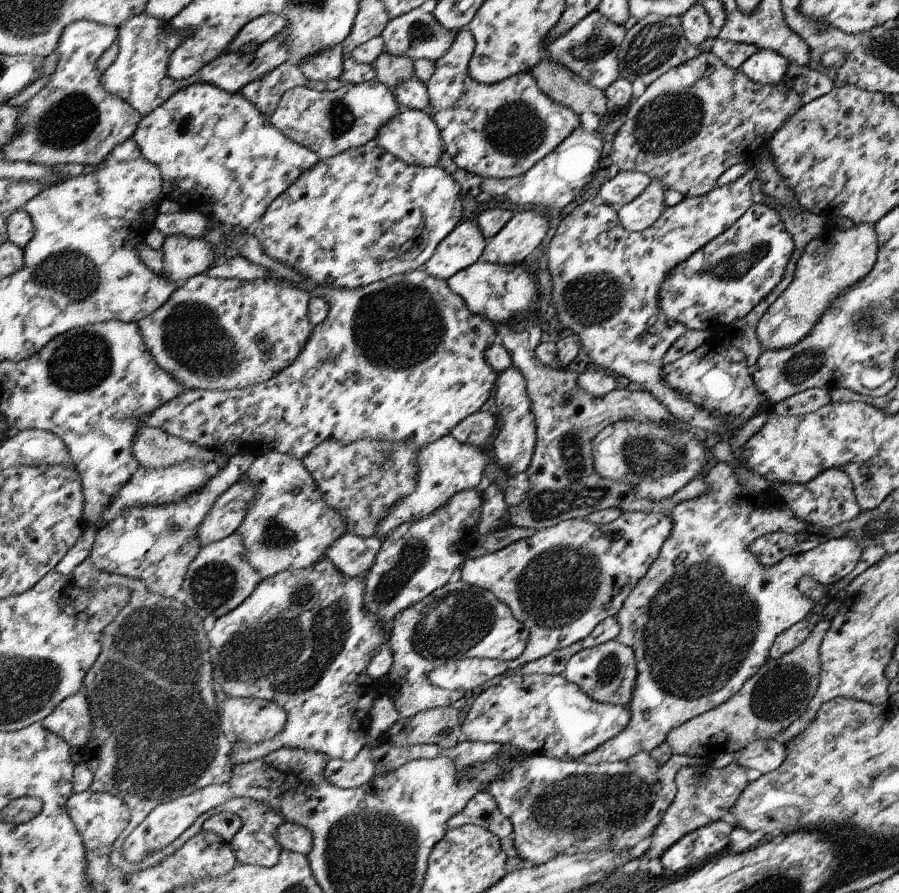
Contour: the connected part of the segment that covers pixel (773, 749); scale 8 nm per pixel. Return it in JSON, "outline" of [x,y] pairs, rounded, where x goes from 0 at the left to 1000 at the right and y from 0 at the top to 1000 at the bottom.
{"outline":[[[865,826],[841,828],[825,842],[819,844],[821,856],[834,862],[843,862],[848,868],[862,863],[875,848],[873,832]]]}

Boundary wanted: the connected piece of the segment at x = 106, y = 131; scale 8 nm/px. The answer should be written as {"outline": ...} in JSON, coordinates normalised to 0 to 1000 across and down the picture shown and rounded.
{"outline":[[[87,24],[73,32],[65,56],[68,62],[65,76],[50,99],[24,119],[26,129],[22,137],[26,146],[11,162],[2,167],[7,177],[58,187],[65,184],[93,184],[97,189],[103,189],[111,181],[116,181],[120,172],[126,172],[132,161],[139,160],[139,157],[147,156],[152,150],[157,127],[142,113],[122,105],[112,93],[116,84],[105,74],[109,63],[113,63],[116,56],[127,49],[130,40],[130,31],[102,24]]]}

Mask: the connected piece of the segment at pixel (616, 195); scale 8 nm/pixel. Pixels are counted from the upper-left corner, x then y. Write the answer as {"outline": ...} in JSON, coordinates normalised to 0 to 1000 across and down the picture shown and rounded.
{"outline":[[[689,191],[683,199],[673,204],[666,213],[666,226],[694,231],[710,222],[726,203],[723,196],[712,191]]]}

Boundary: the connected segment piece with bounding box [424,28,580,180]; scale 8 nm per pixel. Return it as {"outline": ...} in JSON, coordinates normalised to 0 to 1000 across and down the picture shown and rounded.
{"outline":[[[521,31],[512,34],[504,52],[483,71],[483,83],[472,93],[477,103],[476,124],[491,144],[495,168],[509,188],[536,200],[575,198],[618,169],[645,141],[645,132],[636,122],[607,108],[592,82],[578,82],[552,94],[527,90],[522,82],[522,69],[528,56],[529,43]]]}

